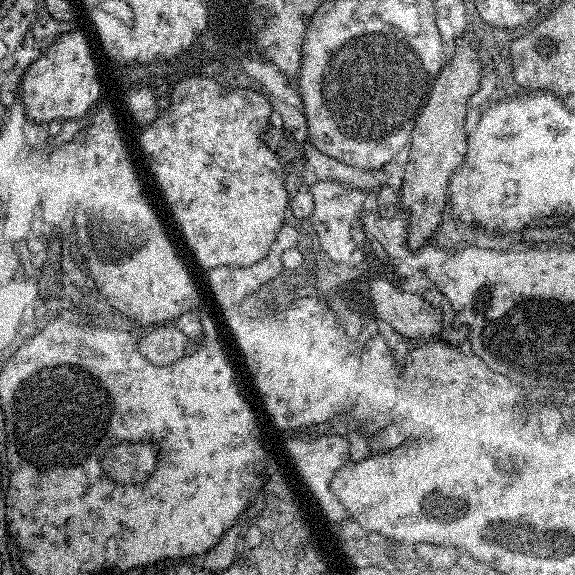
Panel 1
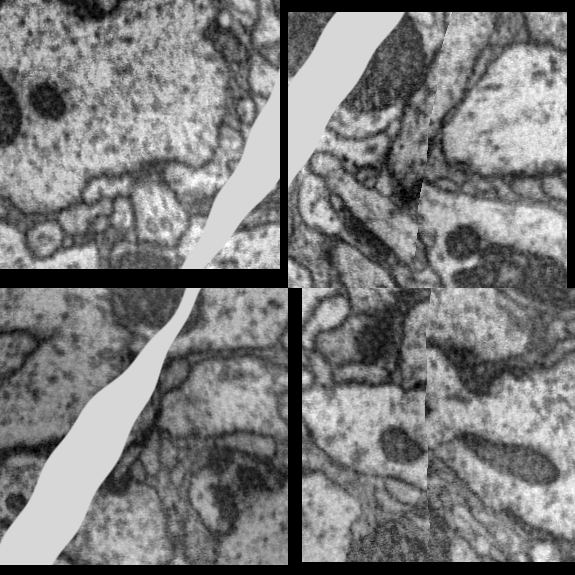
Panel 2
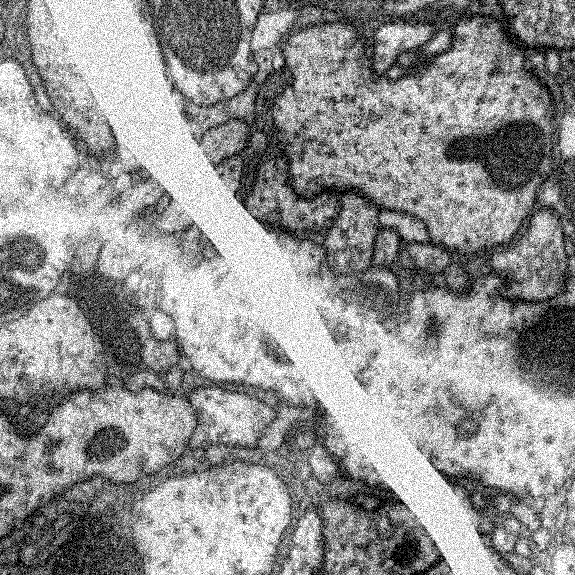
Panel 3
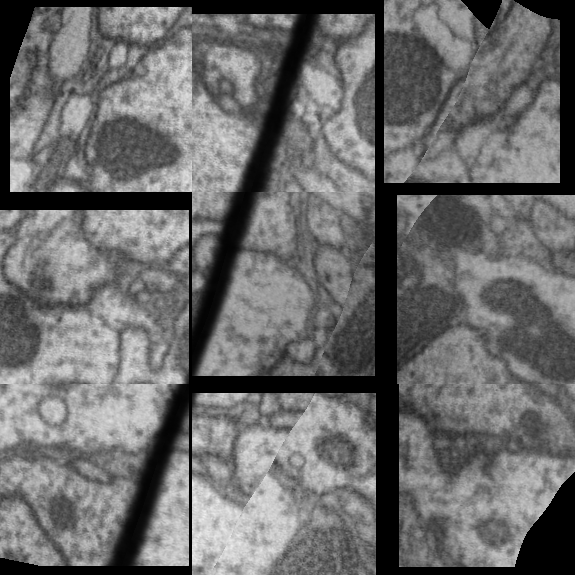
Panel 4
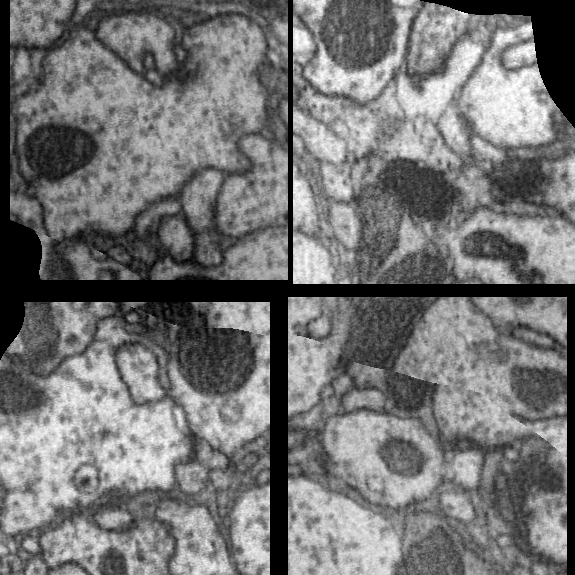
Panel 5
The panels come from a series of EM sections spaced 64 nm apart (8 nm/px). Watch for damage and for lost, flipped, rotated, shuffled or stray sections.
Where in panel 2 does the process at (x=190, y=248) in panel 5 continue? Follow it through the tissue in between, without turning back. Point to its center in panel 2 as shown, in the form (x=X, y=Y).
(x=123, y=219)

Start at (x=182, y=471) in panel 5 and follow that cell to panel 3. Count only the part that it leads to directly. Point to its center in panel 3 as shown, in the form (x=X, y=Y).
(x=323, y=467)

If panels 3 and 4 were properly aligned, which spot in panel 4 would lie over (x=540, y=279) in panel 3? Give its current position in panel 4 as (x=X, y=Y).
(x=42, y=269)

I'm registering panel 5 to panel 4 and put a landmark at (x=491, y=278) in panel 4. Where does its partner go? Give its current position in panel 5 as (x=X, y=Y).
(x=461, y=232)

